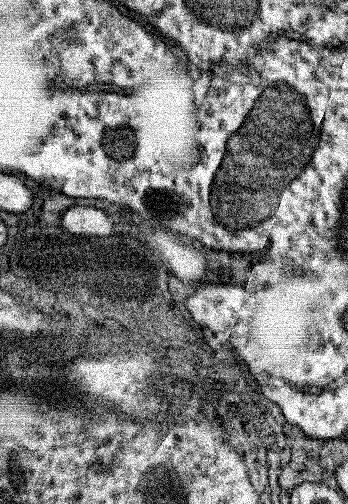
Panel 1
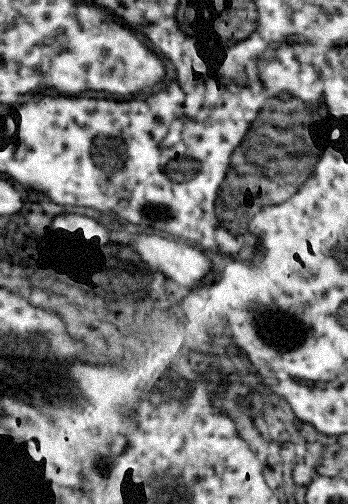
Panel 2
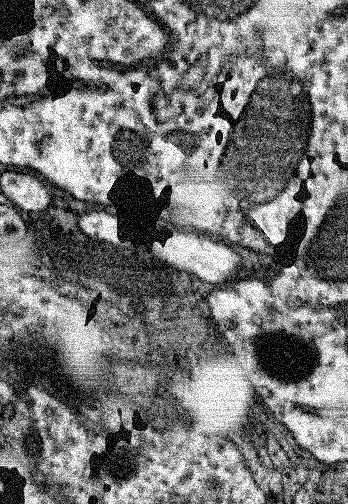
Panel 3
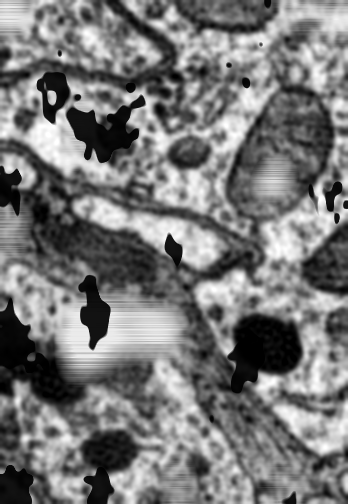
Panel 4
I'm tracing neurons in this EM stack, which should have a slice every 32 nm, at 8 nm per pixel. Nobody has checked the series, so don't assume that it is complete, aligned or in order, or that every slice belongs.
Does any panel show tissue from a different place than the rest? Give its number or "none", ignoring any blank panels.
none

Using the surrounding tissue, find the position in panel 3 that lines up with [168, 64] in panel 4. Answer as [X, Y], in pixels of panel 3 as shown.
[165, 50]

